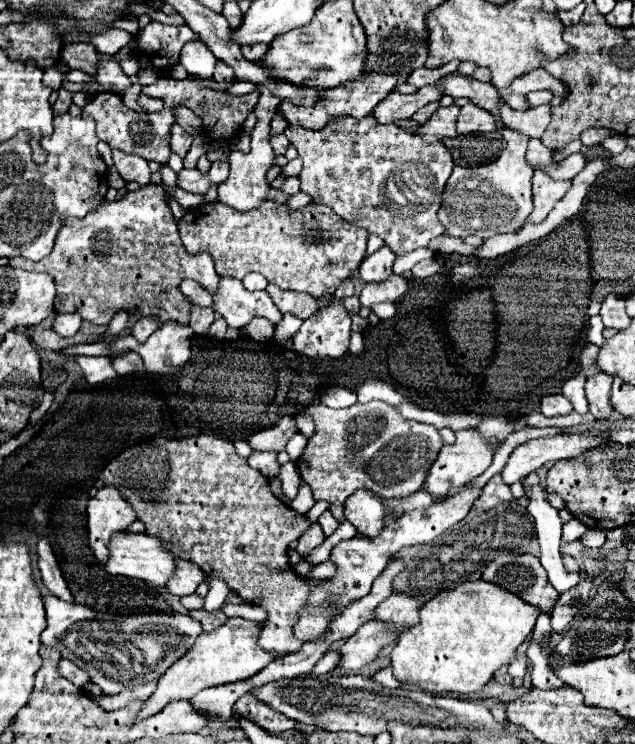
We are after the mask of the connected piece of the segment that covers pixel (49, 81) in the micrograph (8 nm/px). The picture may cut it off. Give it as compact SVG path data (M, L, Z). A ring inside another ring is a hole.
M50 67L44 70L43 79L44 85L48 85L50 89L58 91L62 87L62 73L56 67Z

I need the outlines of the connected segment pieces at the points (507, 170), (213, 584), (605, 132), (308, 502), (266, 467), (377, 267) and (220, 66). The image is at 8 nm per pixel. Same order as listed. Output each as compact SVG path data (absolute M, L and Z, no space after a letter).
M506 125L502 127L501 134L507 146L496 161L476 169L454 167L444 187L442 207L438 213L442 225L446 227L446 235L478 235L488 239L498 233L512 233L518 231L532 213L532 169L524 159L530 137Z
M208 577L206 580L209 583L210 589L204 598L204 608L212 612L224 603L230 589L226 583L220 579Z
M592 127L592 129L586 129L584 133L582 133L582 143L584 145L596 145L596 143L602 143L604 139L608 139L608 137L612 137L614 133L610 131L610 129L598 129L598 127Z
M304 483L304 487L300 487L298 491L298 497L290 503L290 507L298 513L298 515L306 515L308 509L314 505L314 497L312 497L312 491L308 489L308 485Z
M254 451L248 457L248 463L256 467L260 473L264 473L264 477L268 479L276 479L282 469L282 463L278 461L278 453L272 453L272 451Z
M382 245L376 253L368 255L360 265L360 277L364 281L384 281L392 275L392 263L394 263L394 251L388 245Z
M218 61L216 67L214 67L214 75L212 75L218 83L222 81L234 81L234 73L232 73L232 67L224 61Z

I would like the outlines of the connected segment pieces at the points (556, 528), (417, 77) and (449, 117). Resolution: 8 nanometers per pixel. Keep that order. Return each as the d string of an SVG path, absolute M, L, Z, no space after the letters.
M534 487L526 491L526 497L530 497L528 513L534 517L536 533L538 533L538 541L542 549L540 563L546 569L550 583L558 589L558 593L564 593L578 583L580 575L568 573L562 565L562 555L560 555L562 521L558 517L558 511L546 501L542 487Z
M450 61L448 65L438 67L438 69L432 69L432 71L426 69L426 67L420 67L420 69L412 71L412 73L406 77L406 83L416 85L416 87L424 87L424 85L428 85L428 83L434 83L434 81L440 79L442 75L448 75L448 73L456 71L456 69L460 67L460 63L462 63L462 61Z
M458 105L440 107L422 127L416 129L424 141L440 141L444 137L456 137L456 119L458 119Z

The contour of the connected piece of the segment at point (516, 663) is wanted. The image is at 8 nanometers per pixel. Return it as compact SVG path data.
M526 657L514 659L514 661L510 663L510 667L508 667L508 675L510 675L512 679L522 679L524 673L526 673Z

